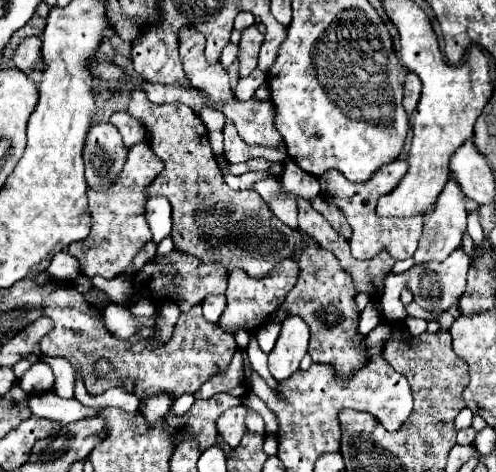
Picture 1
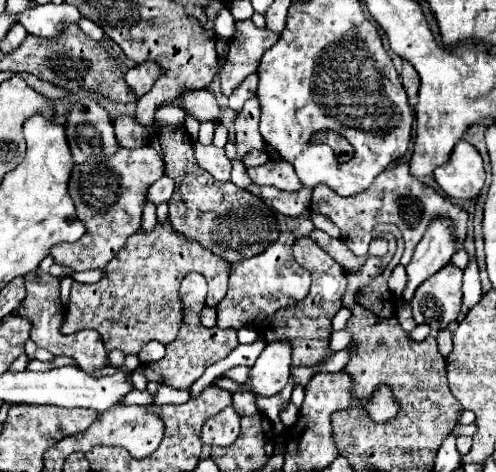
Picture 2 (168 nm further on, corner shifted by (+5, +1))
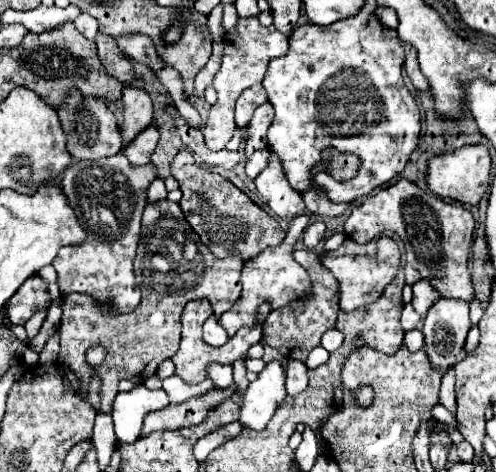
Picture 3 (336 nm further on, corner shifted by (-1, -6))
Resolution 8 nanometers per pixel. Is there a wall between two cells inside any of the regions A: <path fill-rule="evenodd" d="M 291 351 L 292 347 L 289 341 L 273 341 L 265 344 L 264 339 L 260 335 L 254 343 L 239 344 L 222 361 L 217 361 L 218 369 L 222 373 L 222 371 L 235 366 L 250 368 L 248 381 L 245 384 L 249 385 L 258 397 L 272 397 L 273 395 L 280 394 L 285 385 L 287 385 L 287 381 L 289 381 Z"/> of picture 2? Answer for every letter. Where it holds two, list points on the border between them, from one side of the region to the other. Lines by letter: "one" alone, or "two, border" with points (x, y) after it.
A: two, border (265, 344), (257, 356), (251, 368)

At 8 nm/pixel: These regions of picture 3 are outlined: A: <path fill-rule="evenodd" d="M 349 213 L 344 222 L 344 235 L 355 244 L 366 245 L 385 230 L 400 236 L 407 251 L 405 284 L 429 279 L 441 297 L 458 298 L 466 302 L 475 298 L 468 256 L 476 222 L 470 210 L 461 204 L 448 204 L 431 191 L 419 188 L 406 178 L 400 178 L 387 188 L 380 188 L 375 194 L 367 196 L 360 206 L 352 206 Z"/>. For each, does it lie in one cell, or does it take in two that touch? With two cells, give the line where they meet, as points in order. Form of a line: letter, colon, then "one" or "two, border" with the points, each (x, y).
A: one

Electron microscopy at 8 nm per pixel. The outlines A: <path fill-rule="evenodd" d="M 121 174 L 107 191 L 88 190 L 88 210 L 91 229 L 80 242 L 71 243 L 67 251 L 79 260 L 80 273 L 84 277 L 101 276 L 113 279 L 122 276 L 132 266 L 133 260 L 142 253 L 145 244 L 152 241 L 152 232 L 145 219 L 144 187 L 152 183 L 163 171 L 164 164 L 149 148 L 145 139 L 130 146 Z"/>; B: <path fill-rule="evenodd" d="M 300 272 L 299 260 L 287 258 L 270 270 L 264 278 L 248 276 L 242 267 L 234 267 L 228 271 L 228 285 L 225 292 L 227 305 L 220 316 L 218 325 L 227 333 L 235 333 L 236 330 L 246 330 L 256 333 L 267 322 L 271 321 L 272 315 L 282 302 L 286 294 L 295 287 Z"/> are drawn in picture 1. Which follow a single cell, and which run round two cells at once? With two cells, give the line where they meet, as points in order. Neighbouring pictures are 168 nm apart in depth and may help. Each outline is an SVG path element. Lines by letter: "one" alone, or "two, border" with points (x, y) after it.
A: one
B: one

